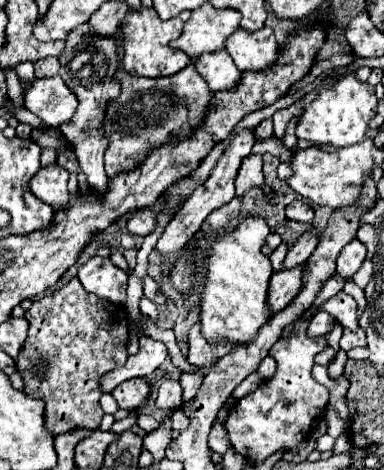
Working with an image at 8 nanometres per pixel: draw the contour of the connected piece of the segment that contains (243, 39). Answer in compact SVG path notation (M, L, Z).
M269 26L257 32L235 32L233 36L229 36L225 50L241 72L261 72L265 68L271 68L279 58L279 44Z

